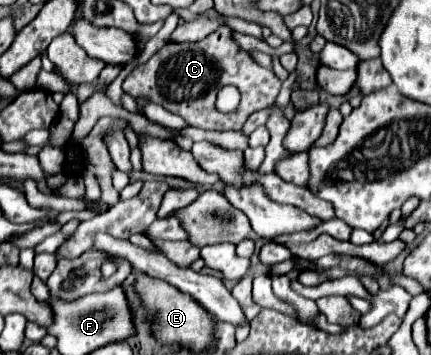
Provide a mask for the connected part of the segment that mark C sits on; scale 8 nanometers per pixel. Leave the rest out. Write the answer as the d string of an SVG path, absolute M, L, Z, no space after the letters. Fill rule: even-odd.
M222 26L214 34L206 36L198 42L182 42L174 44L168 42L162 50L158 50L144 66L134 68L122 84L122 90L132 98L148 98L154 104L160 104L172 114L182 116L190 126L202 130L240 130L246 118L262 108L274 104L280 92L280 80L274 76L272 70L260 68L248 52L240 50L232 40L232 30ZM218 68L228 68L228 84L240 90L240 104L234 112L222 114L216 110L216 94L222 88L218 80Z

